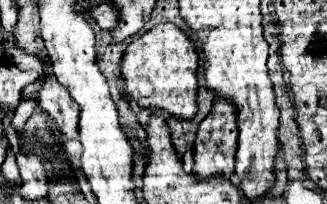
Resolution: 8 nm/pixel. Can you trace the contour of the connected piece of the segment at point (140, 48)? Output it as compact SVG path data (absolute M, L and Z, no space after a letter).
M158 24L132 40L122 58L122 76L126 80L124 96L138 102L140 108L154 106L184 120L198 112L198 52L188 34L176 24Z

